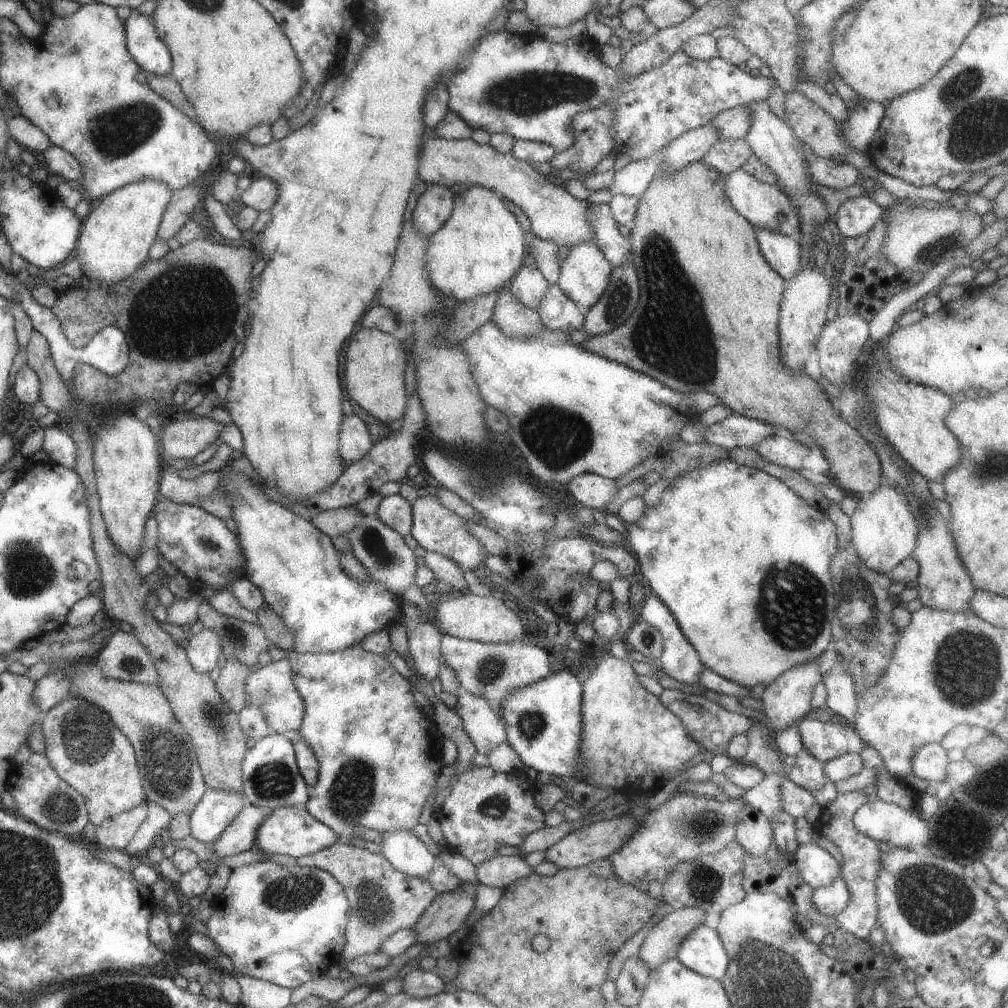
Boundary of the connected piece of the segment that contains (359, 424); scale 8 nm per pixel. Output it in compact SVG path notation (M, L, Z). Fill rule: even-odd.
M345 416L339 428L339 457L345 464L360 460L371 448L365 424L357 416Z

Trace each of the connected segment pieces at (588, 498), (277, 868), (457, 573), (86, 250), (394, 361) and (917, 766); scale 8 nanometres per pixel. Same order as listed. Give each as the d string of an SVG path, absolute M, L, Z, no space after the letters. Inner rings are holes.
M582 473L567 482L569 494L583 507L589 510L598 509L605 512L605 504L619 490L613 480L595 475Z
M268 860L255 862L233 869L221 894L224 895L221 896L223 902L213 904L203 925L207 929L207 937L231 961L234 976L252 977L293 989L321 977L338 964L345 941L348 906L341 886L331 874L297 864L281 866Z
M427 552L423 556L424 566L433 572L433 578L449 584L454 592L467 591L468 586L463 579L463 570L458 563L441 556L437 552Z
M139 178L139 180L117 188L101 199L101 202L81 220L79 237L75 242L73 255L77 256L79 266L83 268L83 277L95 278L107 286L115 284L115 282L119 283L132 275L135 268L147 259L149 248L157 239L157 228L159 228L161 216L167 208L171 194L173 192L169 190L169 186L165 182L153 180L153 178Z
M359 328L351 336L345 348L345 364L341 380L343 388L355 404L359 404L383 426L403 417L403 410L407 404L403 372L405 372L405 356L401 352L399 342L391 334L379 332L377 328L371 330Z
M938 743L923 744L913 752L909 768L912 775L934 785L937 782L947 781L945 766L948 761L946 751Z

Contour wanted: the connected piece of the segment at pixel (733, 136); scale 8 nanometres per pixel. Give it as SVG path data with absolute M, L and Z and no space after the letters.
M741 105L719 112L707 124L715 130L717 140L735 142L735 140L741 140L745 137L749 131L751 120L749 120L747 108Z

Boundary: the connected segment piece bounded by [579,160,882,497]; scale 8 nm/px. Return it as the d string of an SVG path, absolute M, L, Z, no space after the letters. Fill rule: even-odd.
M699 160L683 166L681 170L673 172L673 174L663 174L663 172L656 172L652 180L649 182L647 189L641 196L638 197L637 212L630 222L628 244L630 245L630 257L633 260L633 266L637 270L637 283L639 284L638 302L635 310L617 328L613 328L606 334L593 336L589 340L581 342L579 346L603 356L607 360L613 360L627 366L636 372L645 374L659 384L663 384L666 388L675 390L679 393L702 391L711 394L719 400L721 406L729 409L733 414L743 416L763 424L769 424L771 428L780 430L784 435L795 440L801 446L807 446L810 449L819 449L823 458L825 458L828 470L826 475L833 485L839 487L841 491L851 492L851 494L860 494L865 497L869 495L879 485L881 462L877 454L875 454L874 447L863 440L859 432L850 424L847 423L839 414L833 414L833 406L825 396L823 390L819 388L815 380L811 380L809 376L803 374L804 370L785 370L779 364L779 354L777 354L777 336L775 336L775 326L777 326L777 310L779 310L779 302L781 294L784 290L784 279L767 266L767 262L761 258L759 248L753 234L752 225L743 216L740 216L729 204L729 200L723 194L723 176L717 174L715 170L703 166Z

